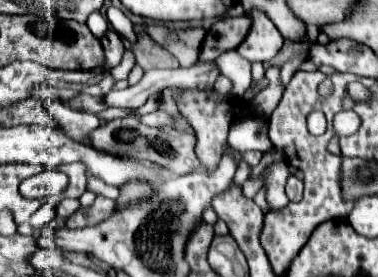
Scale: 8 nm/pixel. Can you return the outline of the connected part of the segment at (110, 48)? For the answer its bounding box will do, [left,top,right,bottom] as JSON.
[101,29,125,69]

